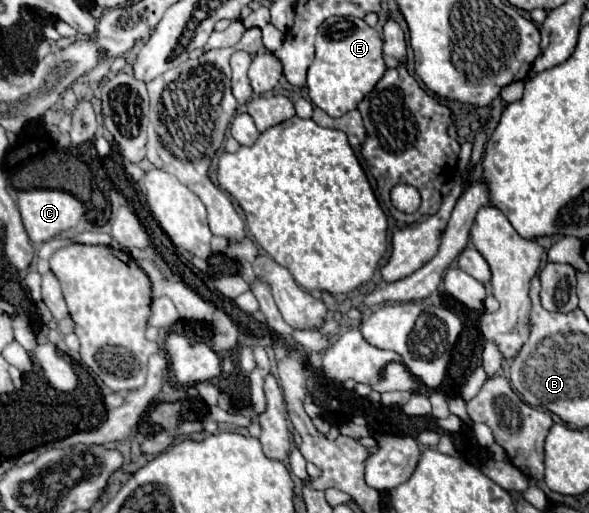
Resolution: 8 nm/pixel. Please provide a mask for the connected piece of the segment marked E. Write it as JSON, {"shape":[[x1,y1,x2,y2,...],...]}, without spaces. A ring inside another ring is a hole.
{"shape":[[331,16,327,18,315,40,315,60,307,70,309,96,315,106,325,110,331,118,341,118,345,112,357,108,357,104,375,88,385,74,383,38,355,16]]}

